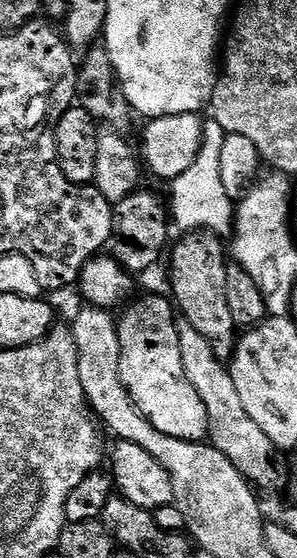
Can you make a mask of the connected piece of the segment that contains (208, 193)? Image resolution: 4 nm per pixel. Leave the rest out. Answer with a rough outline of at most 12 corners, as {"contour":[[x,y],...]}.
{"contour":[[213,118],[189,170],[170,183],[181,232],[234,235],[237,208],[221,179],[226,135]]}

